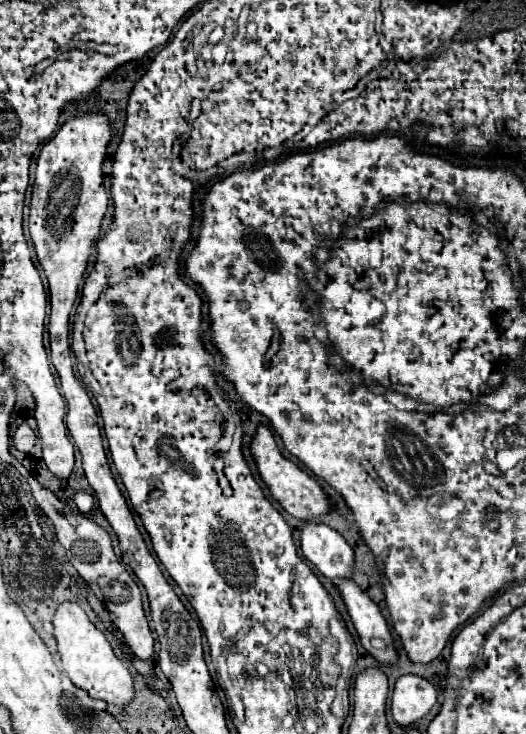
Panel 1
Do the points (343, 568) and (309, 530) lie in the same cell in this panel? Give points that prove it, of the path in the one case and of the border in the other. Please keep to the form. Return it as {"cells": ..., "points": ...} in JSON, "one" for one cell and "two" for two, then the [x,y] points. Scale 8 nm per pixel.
{"cells":"one","points":[[331,570]]}

